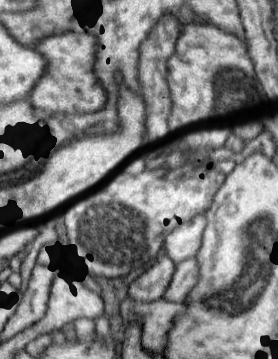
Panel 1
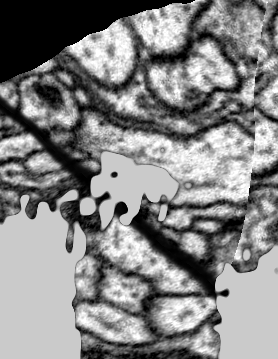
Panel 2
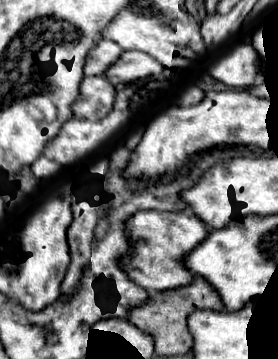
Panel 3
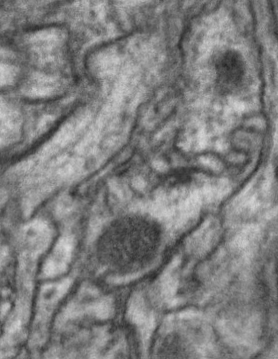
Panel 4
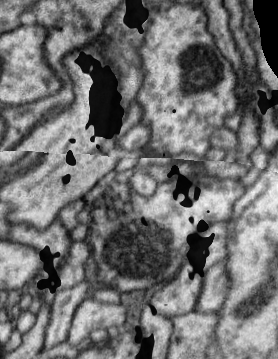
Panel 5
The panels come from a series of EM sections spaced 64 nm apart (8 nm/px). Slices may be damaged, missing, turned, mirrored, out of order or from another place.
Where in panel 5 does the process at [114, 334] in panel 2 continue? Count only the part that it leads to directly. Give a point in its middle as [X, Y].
[216, 281]

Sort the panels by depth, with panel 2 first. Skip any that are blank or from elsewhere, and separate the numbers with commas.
2, 4, 5, 1, 3

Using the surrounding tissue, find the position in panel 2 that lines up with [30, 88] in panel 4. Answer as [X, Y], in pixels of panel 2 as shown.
[163, 81]

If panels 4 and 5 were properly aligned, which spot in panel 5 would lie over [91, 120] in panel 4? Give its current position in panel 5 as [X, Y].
[64, 122]

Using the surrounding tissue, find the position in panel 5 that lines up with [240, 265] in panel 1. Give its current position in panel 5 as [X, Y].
[254, 275]

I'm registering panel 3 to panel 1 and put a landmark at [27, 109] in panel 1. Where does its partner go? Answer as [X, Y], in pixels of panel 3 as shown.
[219, 220]

